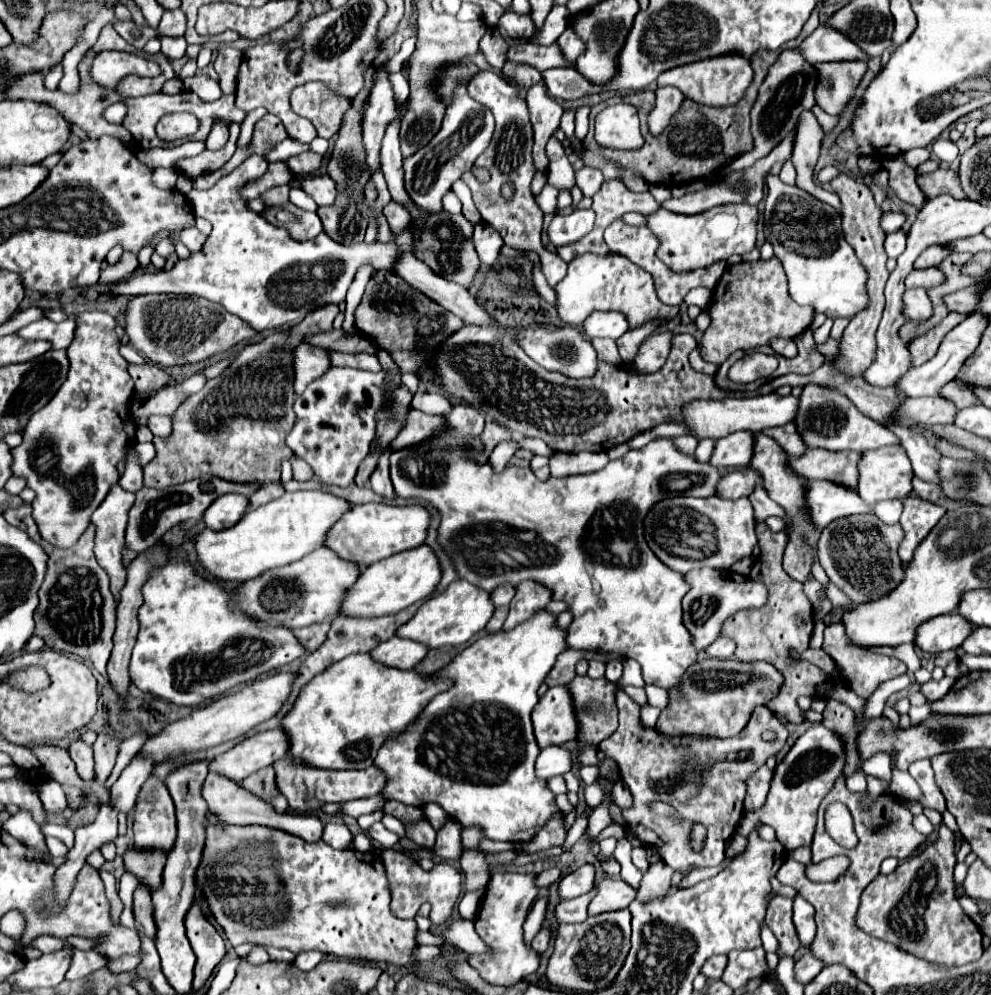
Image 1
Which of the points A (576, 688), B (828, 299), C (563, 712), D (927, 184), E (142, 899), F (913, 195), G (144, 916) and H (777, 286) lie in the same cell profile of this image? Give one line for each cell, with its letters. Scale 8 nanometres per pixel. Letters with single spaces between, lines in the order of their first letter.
A
B
C
D
E G
F
H

